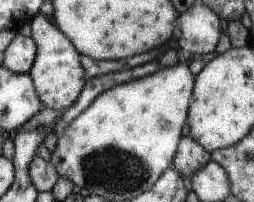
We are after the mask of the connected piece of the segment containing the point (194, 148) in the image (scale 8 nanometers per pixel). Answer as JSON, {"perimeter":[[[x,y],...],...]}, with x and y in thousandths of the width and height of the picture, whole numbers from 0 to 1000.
{"perimeter":[[[728,668],[720,698],[709,698],[705,752],[681,797],[681,837],[713,847],[713,871],[760,881],[760,861],[776,861],[783,842],[799,842],[807,822],[835,797],[835,762],[807,743],[787,703],[776,703],[756,668]]]}

